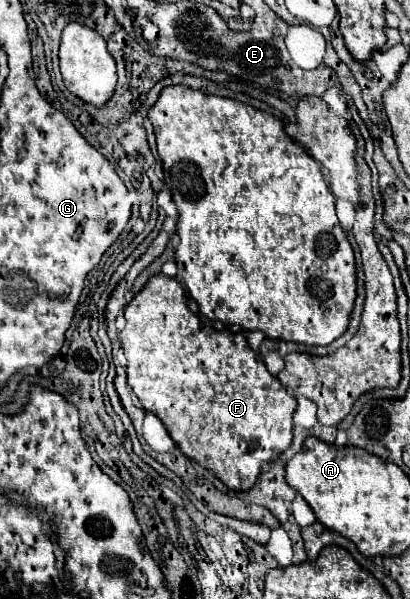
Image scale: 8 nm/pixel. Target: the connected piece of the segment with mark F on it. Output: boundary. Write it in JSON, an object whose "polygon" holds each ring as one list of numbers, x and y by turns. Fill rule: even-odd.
{"polygon":[[166,275,150,277,144,289,128,303,124,317,126,327,120,331,120,343,128,361,128,383,142,407,160,417,186,457,210,469,228,489,248,491,256,483,262,465,290,449,292,415,296,411,296,399,268,373,260,355,248,347,248,331,194,315,186,307,184,287]]}

